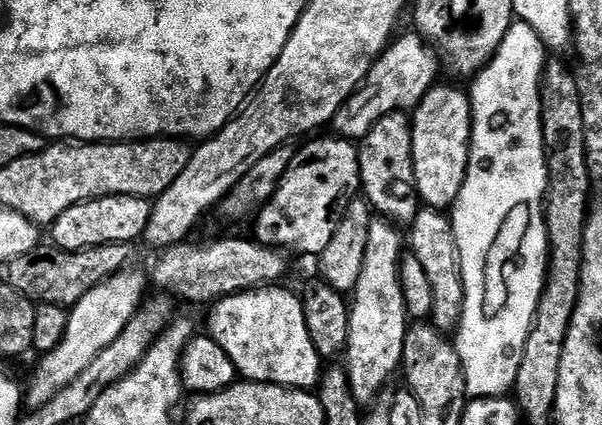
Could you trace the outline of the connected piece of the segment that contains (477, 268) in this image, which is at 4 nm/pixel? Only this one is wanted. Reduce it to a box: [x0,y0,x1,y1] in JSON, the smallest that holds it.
[452,20,552,398]

